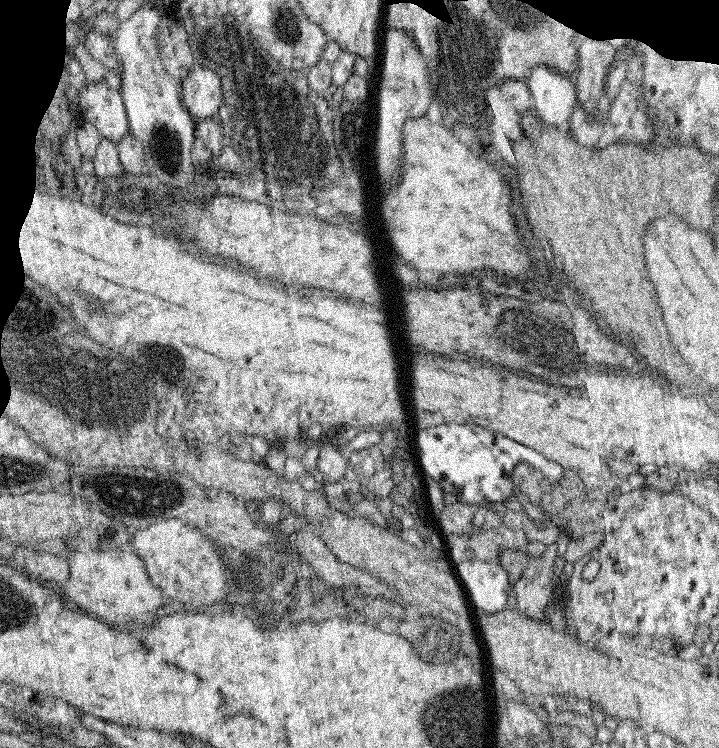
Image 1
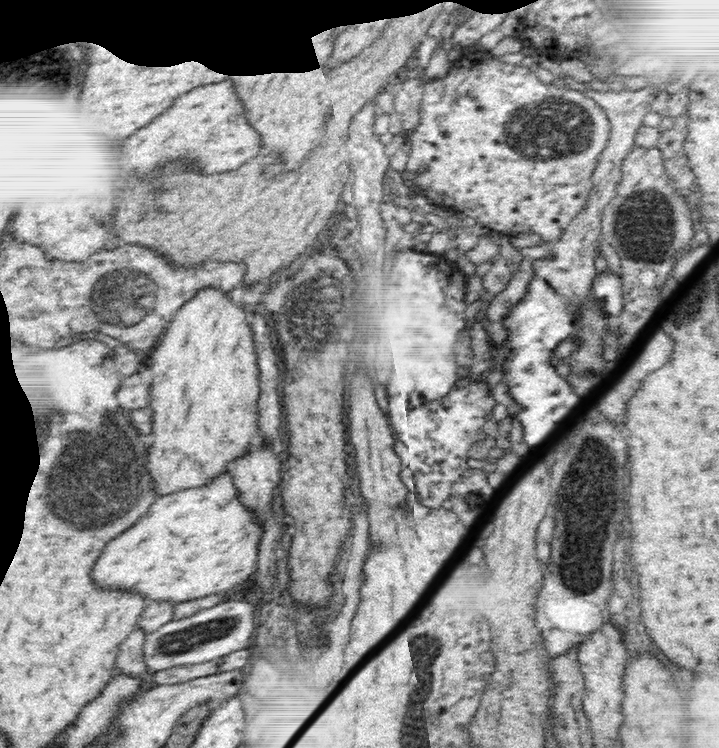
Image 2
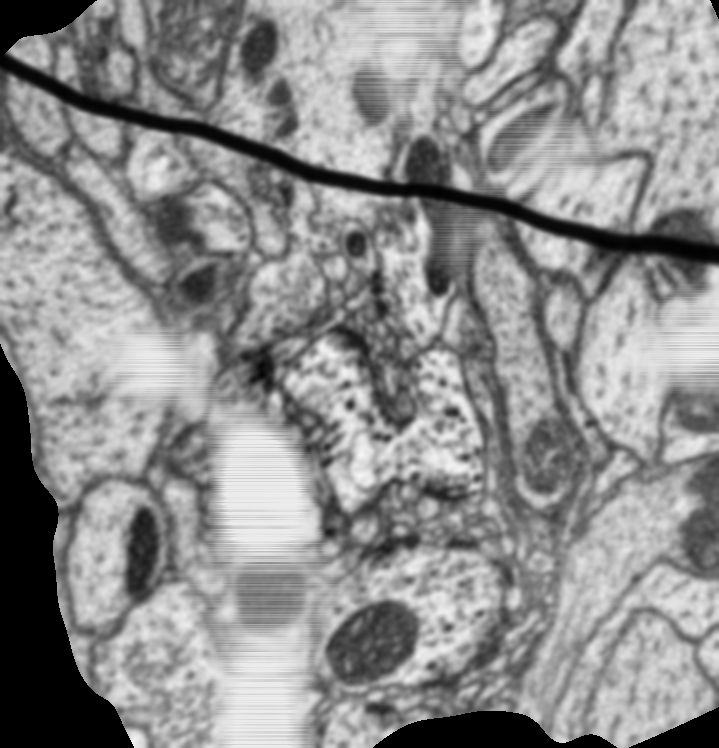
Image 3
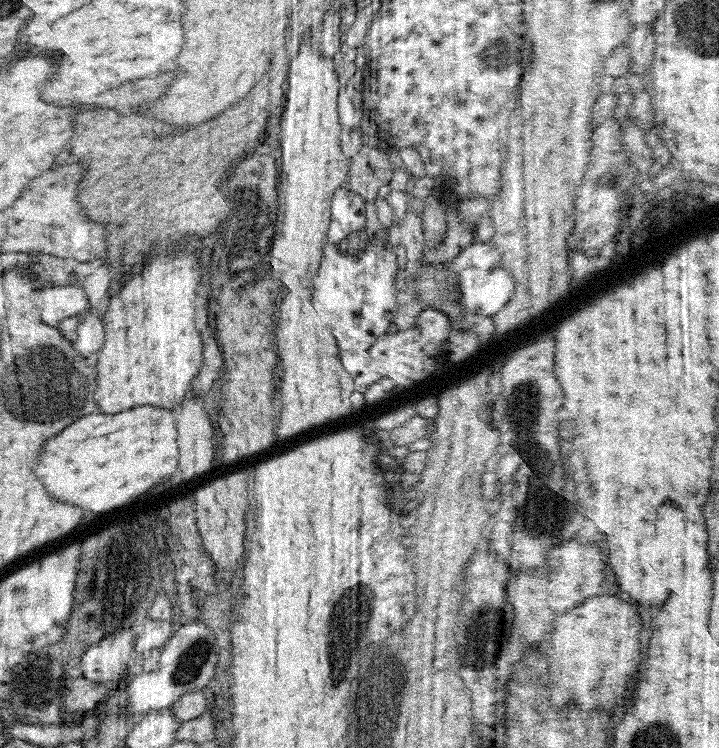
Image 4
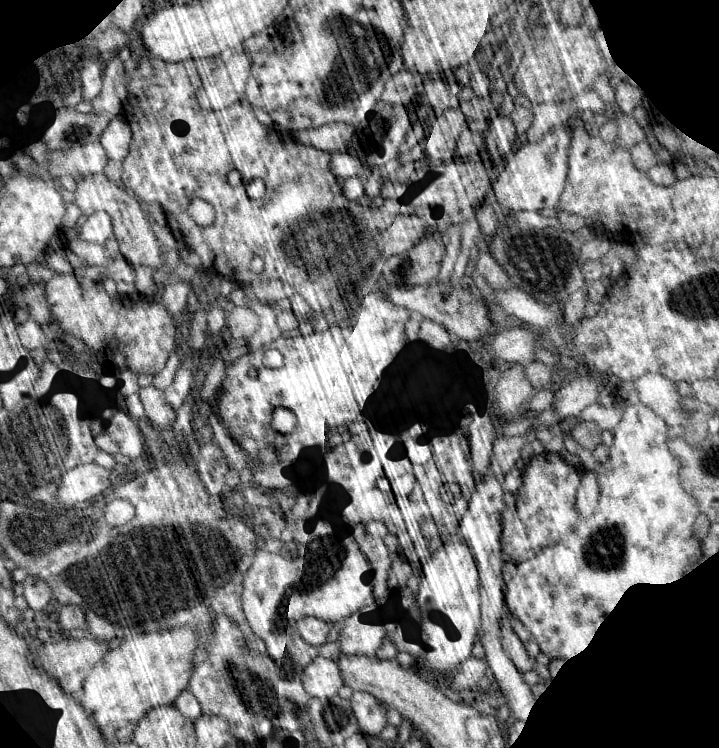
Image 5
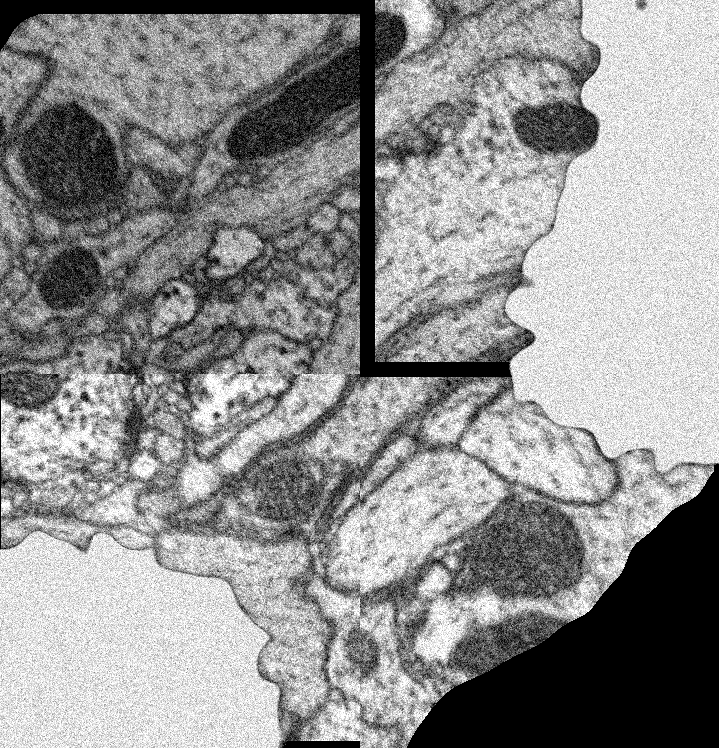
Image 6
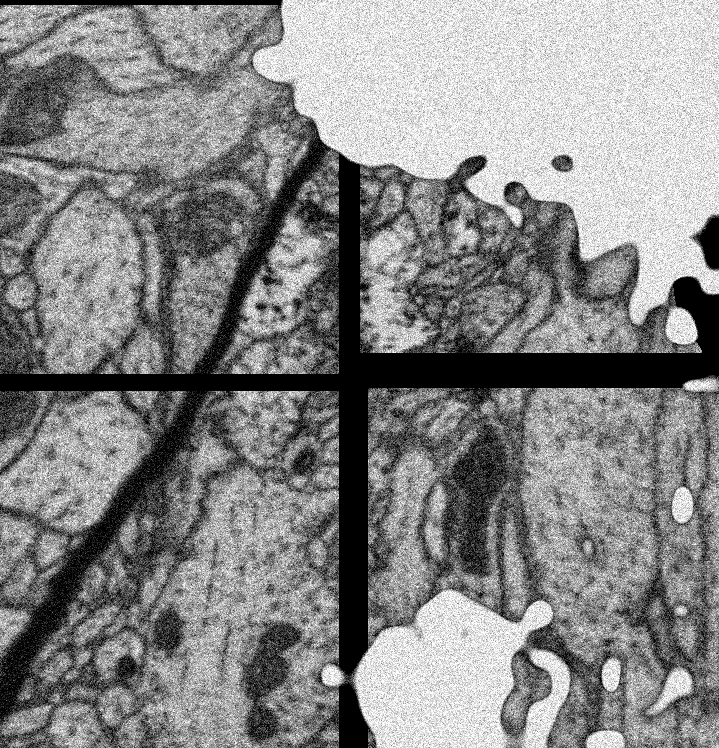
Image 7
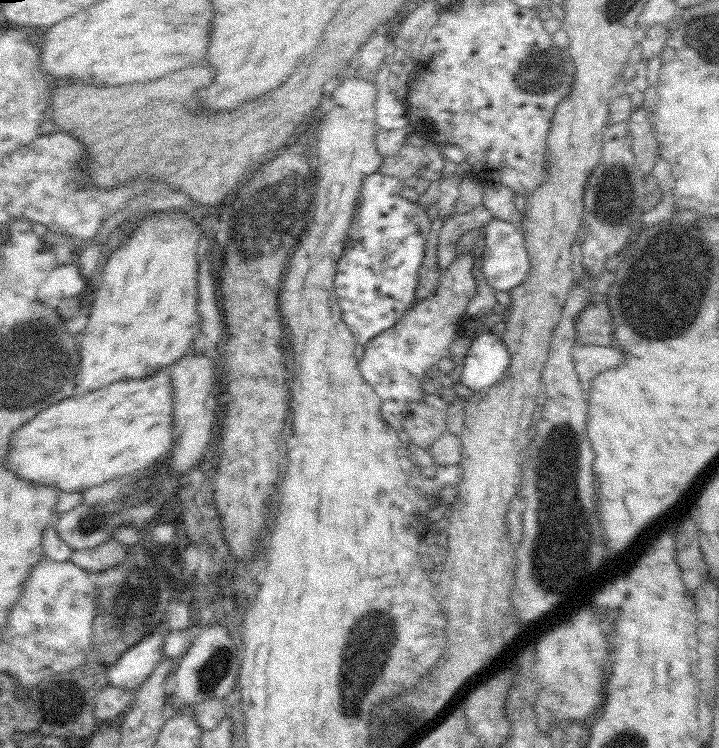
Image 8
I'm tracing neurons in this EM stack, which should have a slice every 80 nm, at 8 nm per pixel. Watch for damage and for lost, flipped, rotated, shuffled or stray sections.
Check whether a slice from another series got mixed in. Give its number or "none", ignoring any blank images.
5

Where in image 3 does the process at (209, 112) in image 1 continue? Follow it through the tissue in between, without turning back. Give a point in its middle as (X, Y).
(478, 30)

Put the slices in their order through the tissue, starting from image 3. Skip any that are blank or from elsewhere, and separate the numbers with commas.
3, 7, 2, 6, 8, 4, 1

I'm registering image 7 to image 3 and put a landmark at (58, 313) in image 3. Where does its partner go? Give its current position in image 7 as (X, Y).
(597, 524)

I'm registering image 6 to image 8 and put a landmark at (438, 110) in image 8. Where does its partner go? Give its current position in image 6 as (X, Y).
(109, 429)

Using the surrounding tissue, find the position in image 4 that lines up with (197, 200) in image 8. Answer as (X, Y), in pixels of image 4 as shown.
(202, 218)

